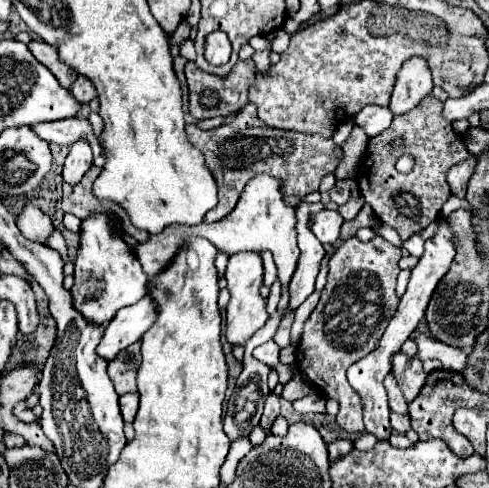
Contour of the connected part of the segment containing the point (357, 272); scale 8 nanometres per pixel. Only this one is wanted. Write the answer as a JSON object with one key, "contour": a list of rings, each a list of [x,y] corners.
{"contour":[[[355,236],[349,238],[347,242],[343,242],[335,254],[329,258],[329,274],[327,274],[327,284],[321,292],[321,300],[317,304],[317,308],[311,312],[311,316],[307,318],[305,326],[303,326],[303,334],[301,334],[301,346],[297,348],[297,368],[299,372],[305,374],[305,378],[309,382],[313,382],[321,392],[325,392],[327,398],[337,398],[341,408],[337,414],[337,424],[347,430],[347,432],[365,432],[363,426],[363,414],[361,414],[361,398],[359,394],[351,388],[351,384],[347,382],[347,368],[367,356],[369,352],[373,352],[373,348],[379,344],[393,312],[397,310],[397,296],[395,296],[395,282],[397,282],[397,274],[399,274],[399,262],[401,258],[401,248],[389,244],[387,240],[383,240],[381,236],[375,236],[369,242],[361,242]]]}

